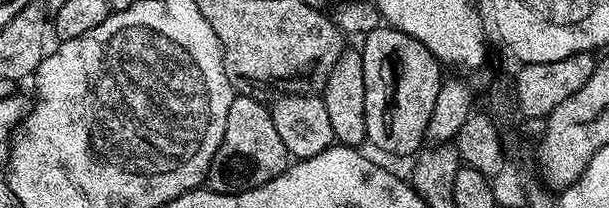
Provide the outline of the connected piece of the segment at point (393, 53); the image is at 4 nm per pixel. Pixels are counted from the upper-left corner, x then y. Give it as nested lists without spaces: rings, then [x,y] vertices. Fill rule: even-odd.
[[[383,23],[375,30],[366,33],[362,38],[361,52],[363,54],[363,70],[365,71],[365,127],[367,128],[367,141],[375,144],[383,153],[392,153],[395,157],[407,157],[418,154],[424,148],[427,128],[429,127],[429,115],[433,115],[433,107],[437,104],[437,95],[441,91],[445,74],[442,73],[440,62],[436,61],[435,56],[430,53],[426,47],[416,39],[405,35],[401,31],[391,28],[390,25]]]

